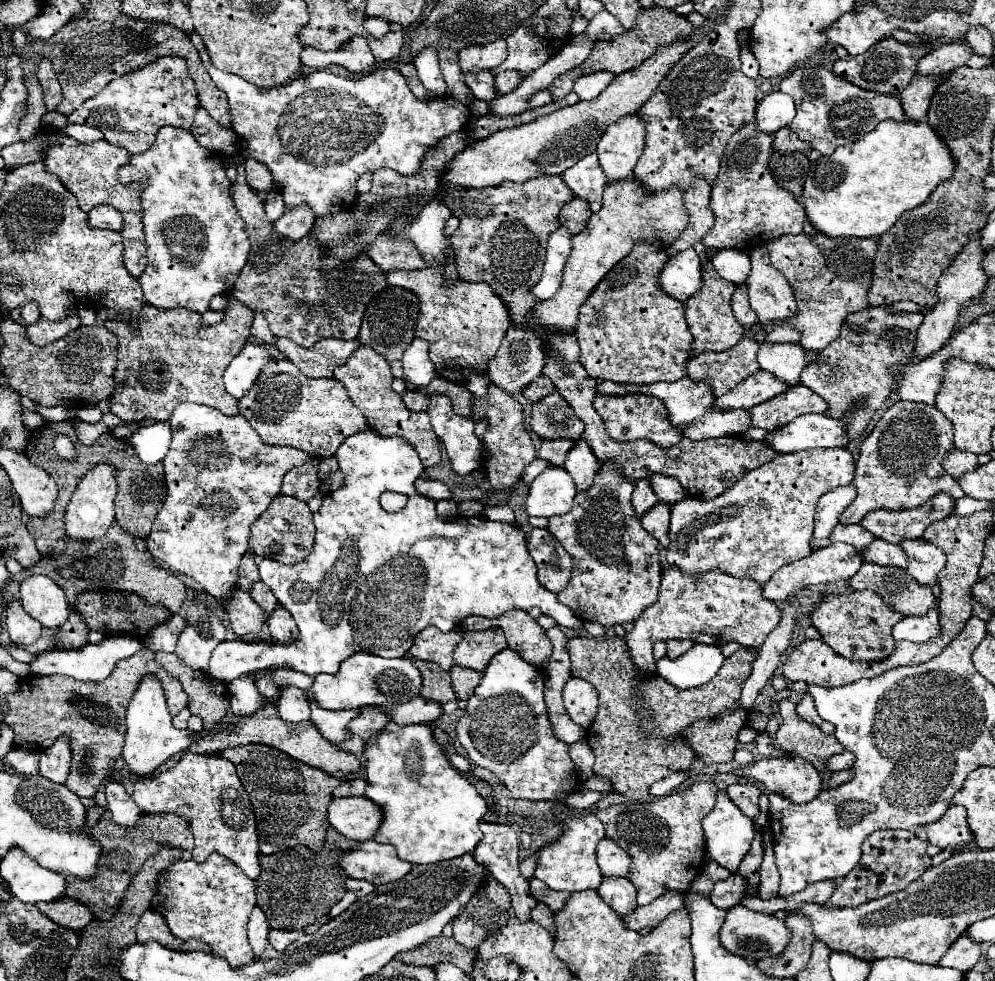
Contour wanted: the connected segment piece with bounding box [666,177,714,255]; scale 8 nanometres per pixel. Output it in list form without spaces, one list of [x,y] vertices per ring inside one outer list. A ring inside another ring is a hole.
[[[698,177],[698,181],[694,181],[694,185],[684,191],[684,205],[688,209],[688,215],[690,215],[690,223],[686,227],[686,231],[666,249],[668,255],[674,255],[674,253],[680,253],[688,247],[694,245],[694,241],[702,239],[710,227],[714,225],[714,215],[710,211],[710,183],[702,181]]]

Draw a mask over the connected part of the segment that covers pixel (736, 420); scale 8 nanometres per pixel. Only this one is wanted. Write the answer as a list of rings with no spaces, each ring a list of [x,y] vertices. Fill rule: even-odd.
[[[682,377],[674,383],[652,383],[652,385],[626,385],[626,383],[614,383],[614,381],[602,381],[598,383],[596,391],[600,395],[628,395],[628,393],[644,393],[650,397],[656,397],[664,403],[668,421],[680,429],[682,437],[688,437],[692,441],[702,441],[708,437],[724,437],[724,435],[738,435],[750,429],[750,415],[746,409],[724,409],[720,411],[714,403],[716,397],[708,383],[696,383],[690,377]]]

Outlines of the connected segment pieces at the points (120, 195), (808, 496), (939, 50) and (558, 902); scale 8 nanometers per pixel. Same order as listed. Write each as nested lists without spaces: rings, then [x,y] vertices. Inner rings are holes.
[[[44,133],[34,135],[28,141],[20,141],[2,149],[2,157],[6,161],[6,169],[16,169],[34,161],[46,163],[46,169],[54,173],[62,185],[78,199],[82,211],[88,211],[96,205],[112,205],[124,217],[124,229],[120,231],[124,241],[124,267],[128,273],[138,279],[146,267],[146,241],[142,233],[142,213],[140,213],[140,193],[142,185],[120,185],[118,183],[118,167],[130,161],[130,153],[122,147],[114,147],[108,141],[94,143],[78,143],[72,137],[64,137],[60,141],[48,141]]]
[[[844,447],[776,455],[710,501],[684,499],[674,505],[668,563],[688,573],[722,569],[764,585],[776,569],[812,553],[810,537],[820,495],[838,485],[848,485],[852,479],[854,457]]]
[[[968,41],[942,43],[918,63],[918,71],[926,73],[926,75],[948,73],[960,65],[966,65],[972,55],[974,55],[974,51],[970,49]]]
[[[536,877],[530,879],[530,893],[536,897],[536,901],[542,901],[554,913],[558,913],[566,905],[566,901],[570,897],[570,893],[558,893],[558,891],[546,889],[546,885],[542,885],[542,881],[538,881]]]

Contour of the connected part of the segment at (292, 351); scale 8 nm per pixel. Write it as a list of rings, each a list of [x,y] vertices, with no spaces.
[[[276,339],[276,349],[284,351],[286,357],[306,375],[306,377],[332,377],[334,369],[342,365],[354,349],[360,347],[358,339],[322,339],[314,347],[304,349],[290,339]]]

